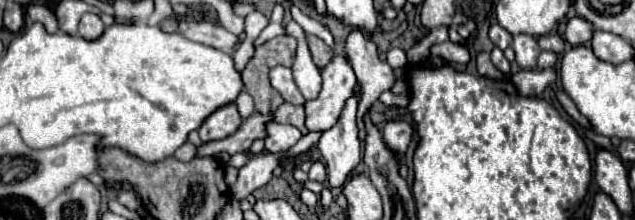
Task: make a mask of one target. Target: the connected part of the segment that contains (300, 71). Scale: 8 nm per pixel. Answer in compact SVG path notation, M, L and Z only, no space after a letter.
M292 19L286 25L286 33L298 39L298 53L296 53L296 61L292 65L292 75L294 81L300 89L300 93L304 95L304 99L316 99L322 87L322 79L320 79L320 69L312 63L308 45L306 45L306 33L304 29Z

